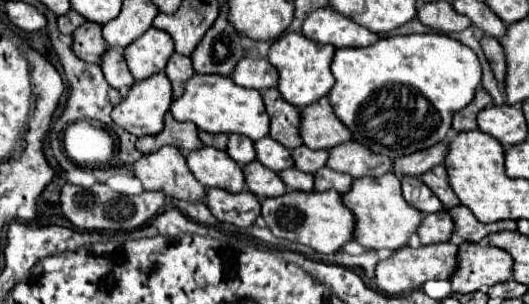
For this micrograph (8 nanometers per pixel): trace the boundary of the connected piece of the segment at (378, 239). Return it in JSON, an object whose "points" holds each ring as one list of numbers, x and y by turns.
{"points":[[386,173,382,177,362,177,362,179,354,179,352,189,348,193,342,195,344,203,352,209,354,217,356,217,356,229,354,229,354,239,368,247,368,249,400,249,408,243,410,235,416,233,416,229,420,227,424,215,420,211,414,211,414,207,410,207,406,203,406,199,402,199,402,191,400,191,400,179,394,173]]}

